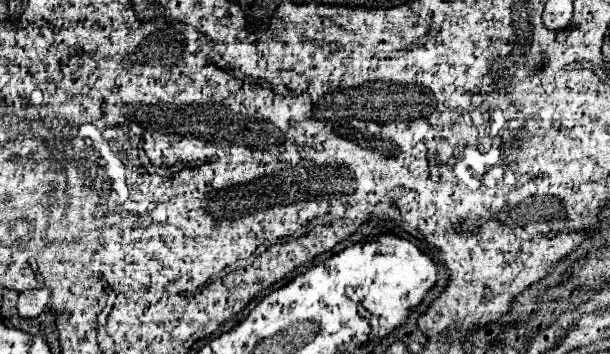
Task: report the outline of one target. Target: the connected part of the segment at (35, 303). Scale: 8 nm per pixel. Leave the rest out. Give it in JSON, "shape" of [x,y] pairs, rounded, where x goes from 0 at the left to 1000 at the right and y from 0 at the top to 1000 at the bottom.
{"shape":[[[69,811],[64,819],[36,822],[30,862],[26,862],[33,895],[62,895],[72,879],[72,867],[79,862],[82,831],[77,811]]]}

